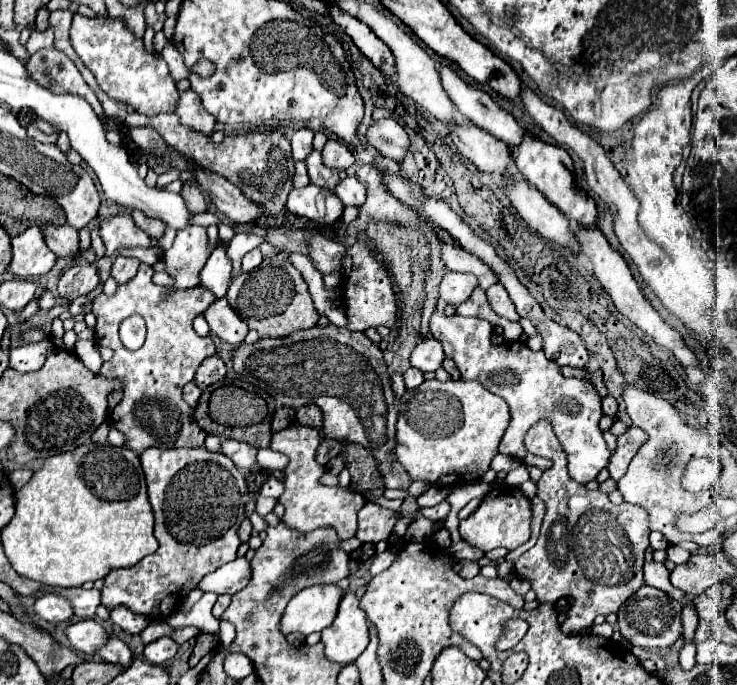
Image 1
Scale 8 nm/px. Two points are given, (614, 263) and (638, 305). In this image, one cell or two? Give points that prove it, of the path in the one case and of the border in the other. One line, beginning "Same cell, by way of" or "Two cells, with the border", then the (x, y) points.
Same cell, by way of (625, 284)

